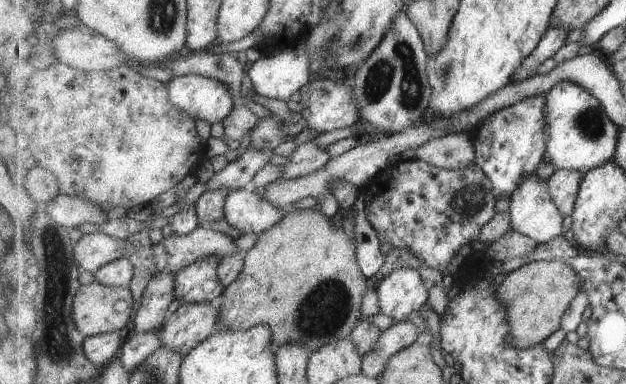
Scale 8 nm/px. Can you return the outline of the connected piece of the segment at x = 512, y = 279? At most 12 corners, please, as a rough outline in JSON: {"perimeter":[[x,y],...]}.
{"perimeter":[[560,259],[501,277],[510,344],[543,344],[582,282]]}

